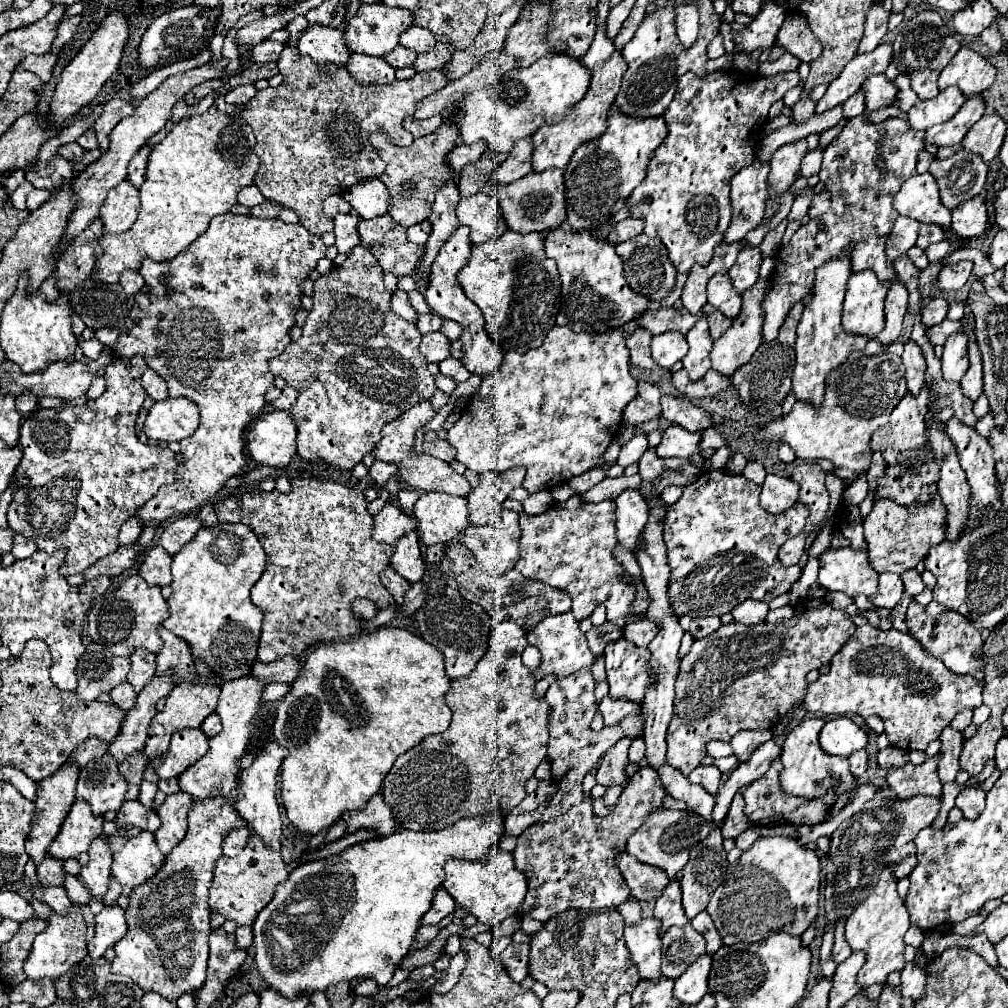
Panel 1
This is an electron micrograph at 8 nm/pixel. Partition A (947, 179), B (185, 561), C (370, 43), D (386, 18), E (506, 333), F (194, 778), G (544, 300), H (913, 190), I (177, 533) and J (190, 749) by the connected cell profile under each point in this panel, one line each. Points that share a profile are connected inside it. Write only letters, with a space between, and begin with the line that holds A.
A
B
C D
E G
F
H
I
J

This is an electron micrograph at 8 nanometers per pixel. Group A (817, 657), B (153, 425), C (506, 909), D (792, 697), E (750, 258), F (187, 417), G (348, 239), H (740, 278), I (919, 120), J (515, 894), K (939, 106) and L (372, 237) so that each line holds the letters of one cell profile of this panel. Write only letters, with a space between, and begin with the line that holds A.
A D
B F
C J
E H
G
I K
L

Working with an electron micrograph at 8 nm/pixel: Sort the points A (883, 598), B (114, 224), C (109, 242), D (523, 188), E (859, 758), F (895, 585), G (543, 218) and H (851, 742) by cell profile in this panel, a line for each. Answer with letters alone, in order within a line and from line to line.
A F
B
C
D G
E
H

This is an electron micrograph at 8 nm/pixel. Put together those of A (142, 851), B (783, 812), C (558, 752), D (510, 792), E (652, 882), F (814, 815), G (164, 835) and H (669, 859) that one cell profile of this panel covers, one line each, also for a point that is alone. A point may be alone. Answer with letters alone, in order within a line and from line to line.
A
B F
C
D
E
G
H

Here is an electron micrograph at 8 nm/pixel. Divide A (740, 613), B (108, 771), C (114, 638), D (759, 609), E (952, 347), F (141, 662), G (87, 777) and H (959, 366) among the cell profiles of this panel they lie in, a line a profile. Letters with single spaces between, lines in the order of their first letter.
A D
B G
C
E H
F

